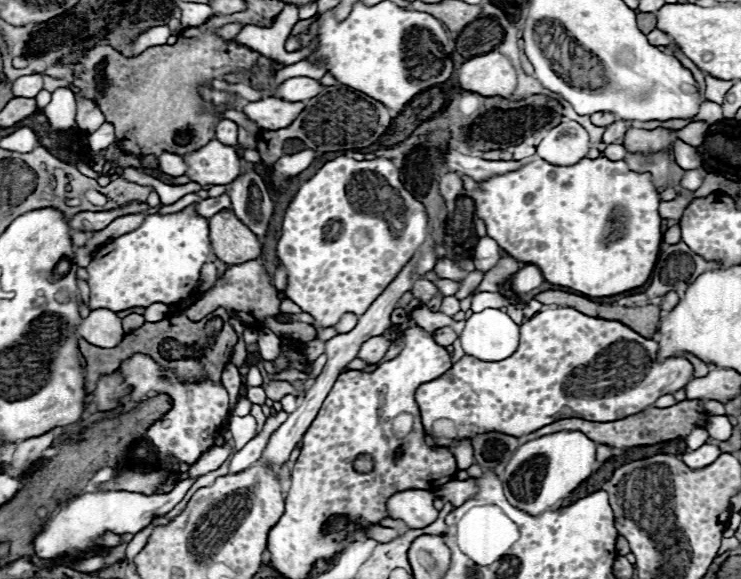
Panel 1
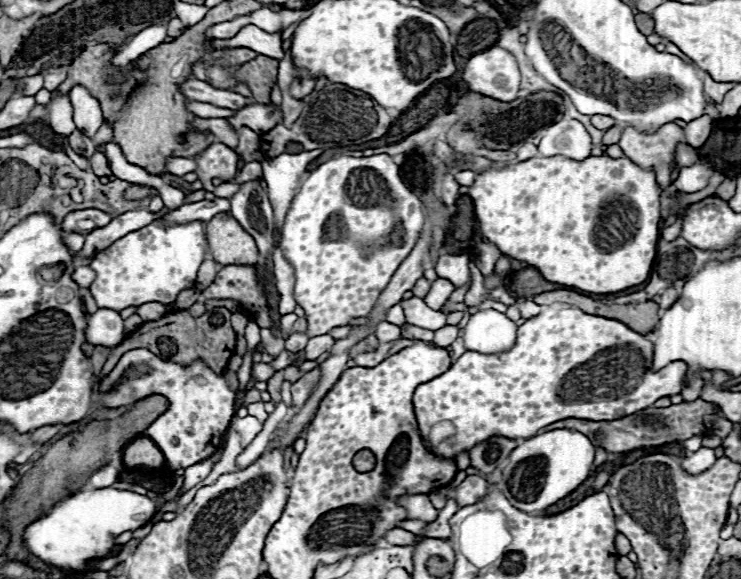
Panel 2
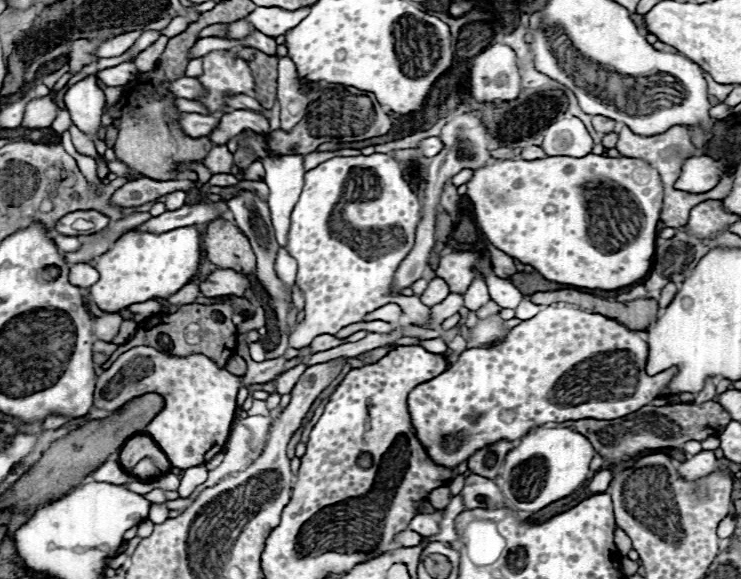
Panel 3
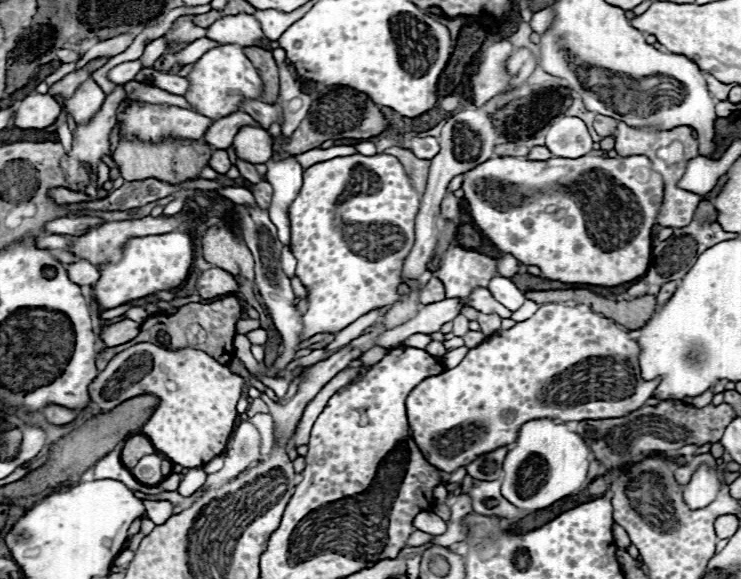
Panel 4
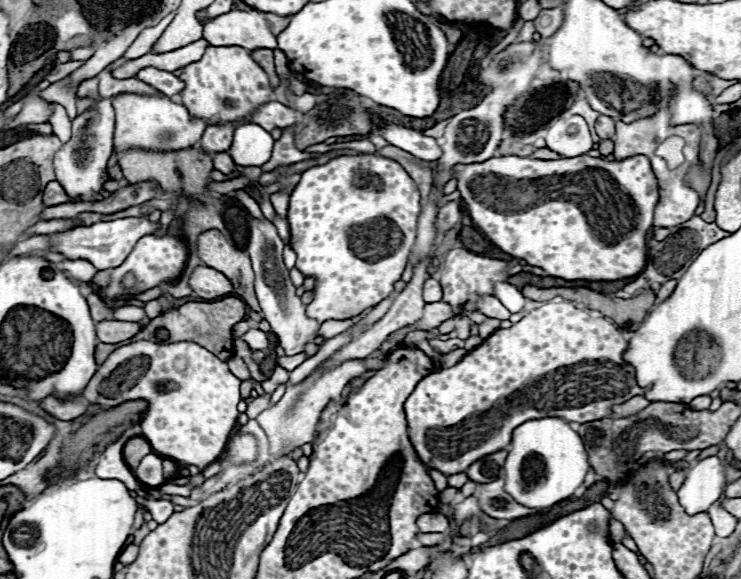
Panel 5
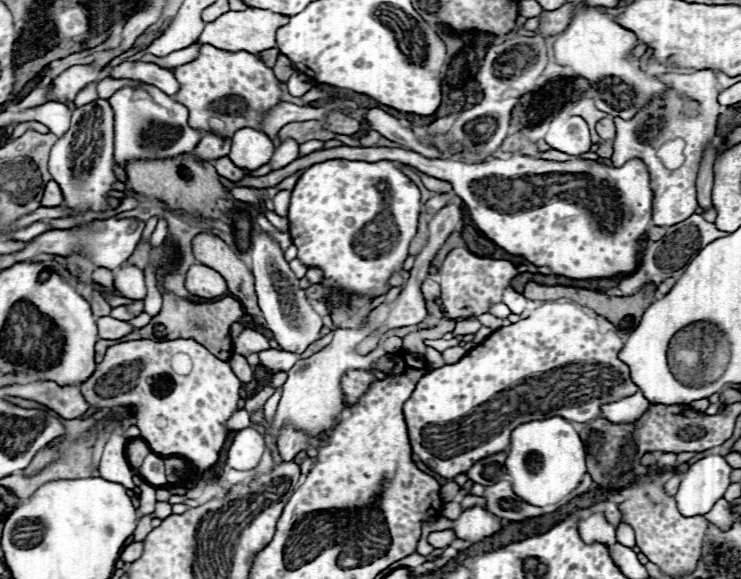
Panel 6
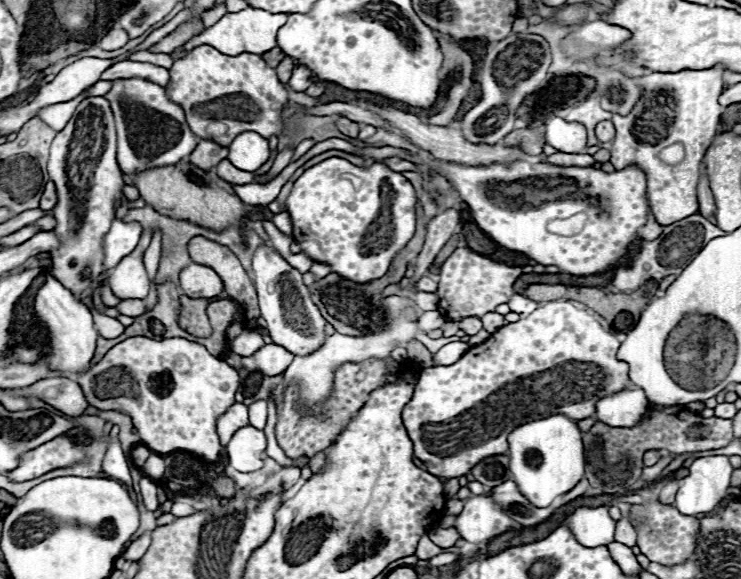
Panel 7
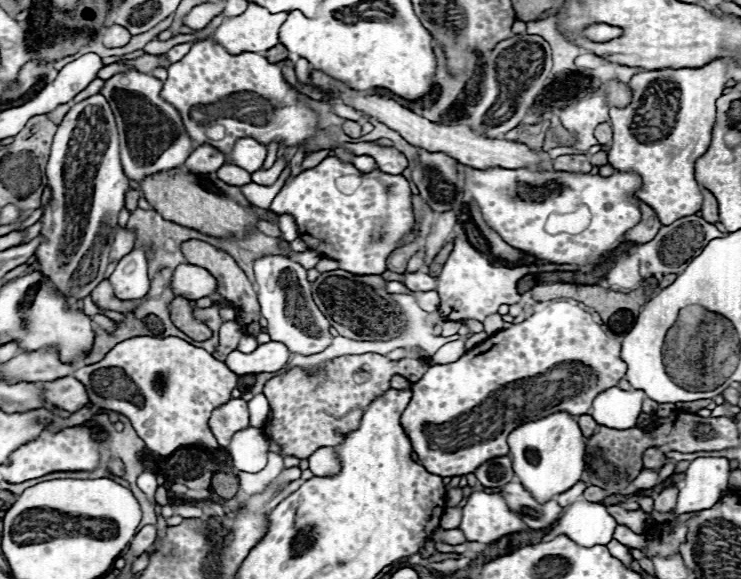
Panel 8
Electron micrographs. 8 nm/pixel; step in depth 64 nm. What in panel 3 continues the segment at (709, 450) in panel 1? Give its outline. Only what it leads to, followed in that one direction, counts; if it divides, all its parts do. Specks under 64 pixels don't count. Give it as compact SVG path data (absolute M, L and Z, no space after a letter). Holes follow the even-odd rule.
M702 450L696 456L682 462L678 466L678 472L684 480L698 480L698 478L706 476L708 472L714 472L716 468L718 468L718 464L716 464L714 452L712 450Z

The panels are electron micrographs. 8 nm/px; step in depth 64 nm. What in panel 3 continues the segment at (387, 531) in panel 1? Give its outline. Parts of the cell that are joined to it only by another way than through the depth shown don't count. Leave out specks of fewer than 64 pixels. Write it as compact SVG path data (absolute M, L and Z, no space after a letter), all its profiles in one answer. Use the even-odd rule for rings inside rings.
M404 530L404 532L400 532L400 534L396 536L396 542L400 542L402 546L418 546L418 544L422 542L422 538L424 538L424 536L420 536L420 534L414 532L414 530Z

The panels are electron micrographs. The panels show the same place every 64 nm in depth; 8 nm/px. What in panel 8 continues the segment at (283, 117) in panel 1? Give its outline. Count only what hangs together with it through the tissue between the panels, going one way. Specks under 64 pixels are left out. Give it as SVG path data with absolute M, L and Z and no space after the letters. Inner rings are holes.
M204 144L204 146L196 148L196 150L188 156L188 160L184 162L184 166L188 168L188 172L214 174L214 172L220 168L220 164L224 164L224 160L226 160L226 156L224 156L220 150L216 150L216 148L212 148L212 146Z

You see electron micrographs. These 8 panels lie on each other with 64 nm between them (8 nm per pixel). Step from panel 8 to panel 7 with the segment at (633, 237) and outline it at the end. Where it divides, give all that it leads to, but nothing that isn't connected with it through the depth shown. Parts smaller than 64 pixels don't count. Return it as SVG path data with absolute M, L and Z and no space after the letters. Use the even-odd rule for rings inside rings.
M648 212L648 220L646 220L644 228L640 228L638 238L640 238L640 240L656 240L660 234L662 234L662 226L656 224L652 212Z

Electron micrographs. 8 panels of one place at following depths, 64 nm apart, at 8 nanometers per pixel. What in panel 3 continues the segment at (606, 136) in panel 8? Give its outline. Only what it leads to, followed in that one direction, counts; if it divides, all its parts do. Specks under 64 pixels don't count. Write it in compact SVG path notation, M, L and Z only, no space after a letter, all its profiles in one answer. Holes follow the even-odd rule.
M594 116L594 118L592 118L592 126L594 126L596 132L608 134L608 132L614 132L616 122L614 122L612 118L606 118L606 116Z

